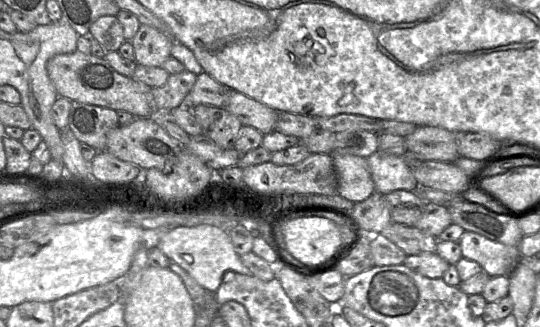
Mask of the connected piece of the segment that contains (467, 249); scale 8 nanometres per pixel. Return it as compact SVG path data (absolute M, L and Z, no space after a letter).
M464 231L458 243L462 257L479 263L490 277L509 276L522 259L518 247L492 241L471 231Z

